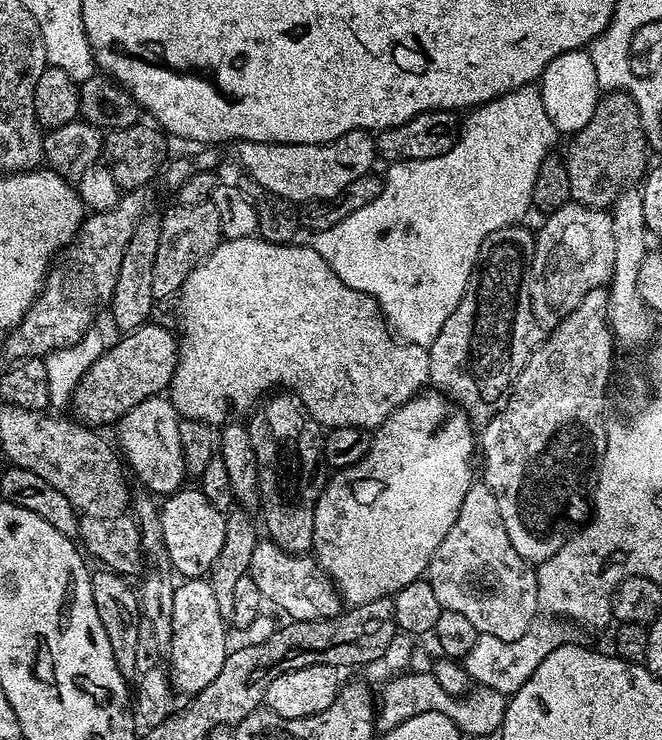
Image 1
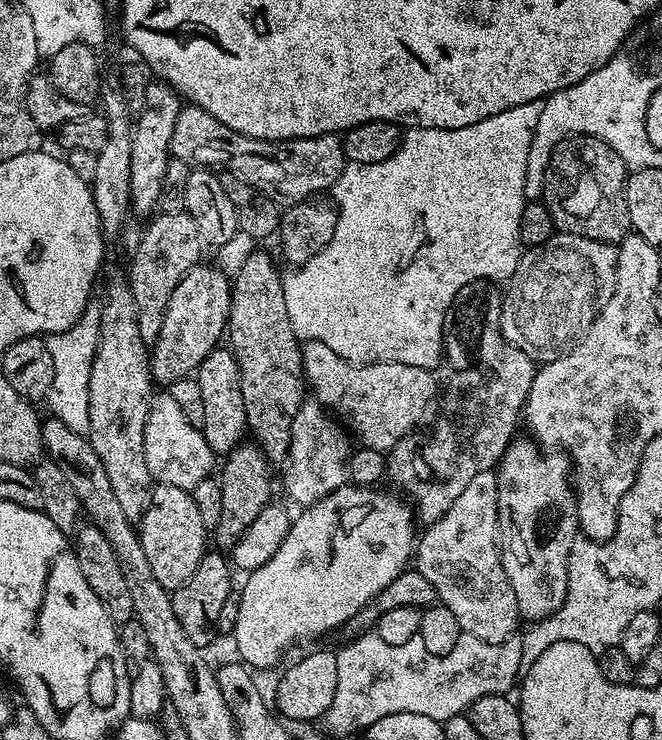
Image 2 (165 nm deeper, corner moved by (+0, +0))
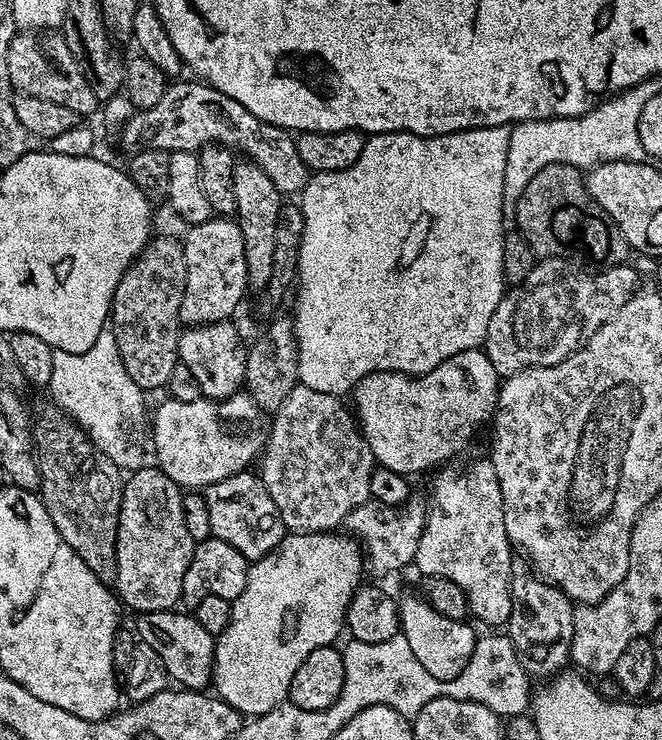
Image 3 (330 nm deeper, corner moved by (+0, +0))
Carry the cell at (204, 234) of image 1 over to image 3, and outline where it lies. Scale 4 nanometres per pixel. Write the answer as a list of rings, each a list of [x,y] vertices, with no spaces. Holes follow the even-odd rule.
[[[153,235],[138,259],[122,274],[118,290],[114,290],[110,327],[114,342],[118,342],[122,366],[126,366],[126,374],[140,390],[163,389],[180,359],[180,307],[186,290],[186,258],[183,243],[177,237],[176,240],[172,236]]]

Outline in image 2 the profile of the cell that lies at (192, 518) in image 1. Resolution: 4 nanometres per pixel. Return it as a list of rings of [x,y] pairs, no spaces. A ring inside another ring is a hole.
[[[169,484],[153,487],[148,509],[138,521],[138,535],[146,562],[150,562],[150,570],[154,570],[154,578],[169,590],[182,587],[190,574],[198,570],[198,562],[210,544],[209,529],[202,522],[202,514],[198,514],[198,506],[194,506],[191,491]]]

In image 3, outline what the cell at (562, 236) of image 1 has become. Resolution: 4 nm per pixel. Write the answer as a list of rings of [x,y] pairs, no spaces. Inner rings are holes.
[[[549,256],[536,262],[530,274],[527,275],[526,280],[522,281],[516,287],[509,287],[504,293],[504,297],[498,302],[498,310],[494,310],[494,318],[490,318],[490,326],[486,330],[486,338],[482,345],[484,353],[490,358],[490,362],[494,366],[494,370],[501,378],[507,378],[518,374],[527,368],[537,368],[538,366],[554,366],[560,364],[567,356],[572,356],[574,353],[580,351],[584,347],[585,342],[589,340],[592,335],[600,329],[605,322],[610,318],[614,318],[614,314],[618,310],[622,310],[622,306],[626,306],[626,302],[631,298],[632,293],[638,287],[638,273],[631,263],[625,262],[623,264],[614,264],[605,267],[603,270],[592,270],[596,272],[583,272],[580,268],[575,268],[571,264],[571,259],[561,258],[559,256]]]

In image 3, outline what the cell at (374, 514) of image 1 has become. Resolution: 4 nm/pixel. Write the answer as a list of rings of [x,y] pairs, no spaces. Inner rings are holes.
[[[333,530],[331,532],[294,532],[285,535],[284,540],[278,542],[278,546],[274,546],[274,550],[270,550],[270,554],[266,554],[261,560],[255,561],[249,567],[246,590],[242,590],[242,594],[238,594],[238,598],[232,601],[232,613],[228,619],[228,624],[220,631],[219,636],[215,637],[216,656],[213,662],[211,681],[211,687],[214,689],[215,695],[228,703],[234,710],[238,710],[241,717],[255,718],[274,710],[279,704],[285,703],[288,700],[290,682],[294,682],[294,673],[298,671],[298,666],[302,666],[302,662],[306,662],[306,657],[314,649],[335,645],[340,632],[342,636],[345,631],[348,607],[354,598],[356,589],[361,587],[360,575],[366,572],[366,561],[359,543],[351,535],[343,534],[344,536],[339,536],[340,534],[339,531]]]

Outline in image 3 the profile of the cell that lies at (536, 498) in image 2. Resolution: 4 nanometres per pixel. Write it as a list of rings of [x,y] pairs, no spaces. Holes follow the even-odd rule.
[[[513,571],[512,609],[506,634],[512,639],[512,645],[529,677],[551,678],[570,660],[568,651],[574,634],[574,604],[562,589],[541,580],[531,571],[528,572]]]

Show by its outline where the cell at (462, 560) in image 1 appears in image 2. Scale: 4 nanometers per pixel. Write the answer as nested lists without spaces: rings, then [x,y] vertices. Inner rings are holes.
[[[495,471],[483,472],[470,481],[466,490],[454,498],[454,506],[438,518],[438,522],[427,525],[414,548],[414,568],[420,573],[420,579],[436,591],[435,599],[444,605],[454,618],[458,618],[461,632],[474,634],[474,638],[482,638],[482,642],[490,642],[501,646],[517,632],[522,624],[518,610],[518,598],[514,598],[514,586],[510,586],[510,578],[506,578],[506,570],[500,561],[498,547],[498,490],[496,489]]]

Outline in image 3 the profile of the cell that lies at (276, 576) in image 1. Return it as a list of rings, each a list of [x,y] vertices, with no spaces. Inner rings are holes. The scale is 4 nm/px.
[[[245,470],[230,478],[222,478],[222,482],[214,482],[209,488],[203,489],[202,495],[206,502],[206,511],[210,514],[210,530],[212,536],[222,542],[230,542],[238,554],[242,554],[255,562],[261,560],[278,542],[282,542],[286,529],[278,514],[278,506],[274,506],[274,498],[270,498],[270,490],[266,490],[264,481],[259,475]]]

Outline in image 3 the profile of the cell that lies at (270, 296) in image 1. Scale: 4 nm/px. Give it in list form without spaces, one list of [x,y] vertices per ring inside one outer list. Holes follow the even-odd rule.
[[[483,347],[471,348],[462,350],[462,354],[454,354],[454,358],[446,358],[444,364],[439,364],[425,376],[406,376],[402,372],[375,372],[362,378],[354,389],[354,412],[377,465],[386,470],[398,470],[398,474],[412,478],[415,477],[415,472],[431,473],[447,465],[451,461],[448,459],[458,455],[471,442],[472,435],[483,424],[485,427],[491,421],[501,383],[502,378],[494,370]]]

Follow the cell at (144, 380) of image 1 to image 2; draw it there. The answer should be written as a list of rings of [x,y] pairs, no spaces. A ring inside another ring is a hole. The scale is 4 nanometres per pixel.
[[[207,262],[194,265],[182,277],[174,294],[170,294],[160,333],[156,335],[150,348],[152,379],[157,385],[167,386],[178,382],[178,378],[192,376],[206,358],[206,354],[218,347],[228,327],[231,297],[229,277],[224,277]]]

